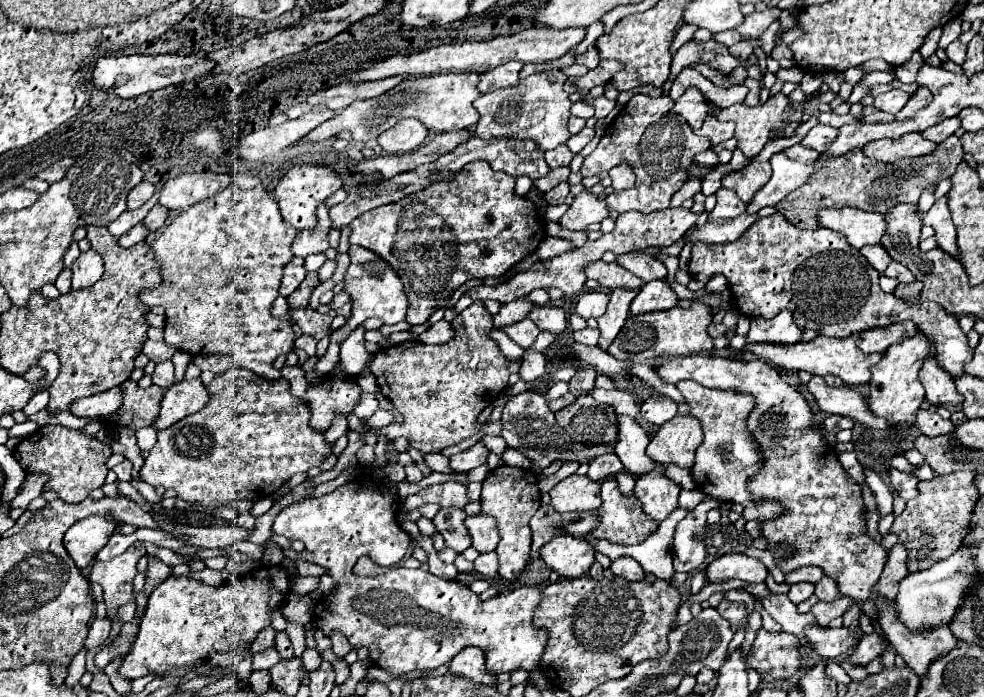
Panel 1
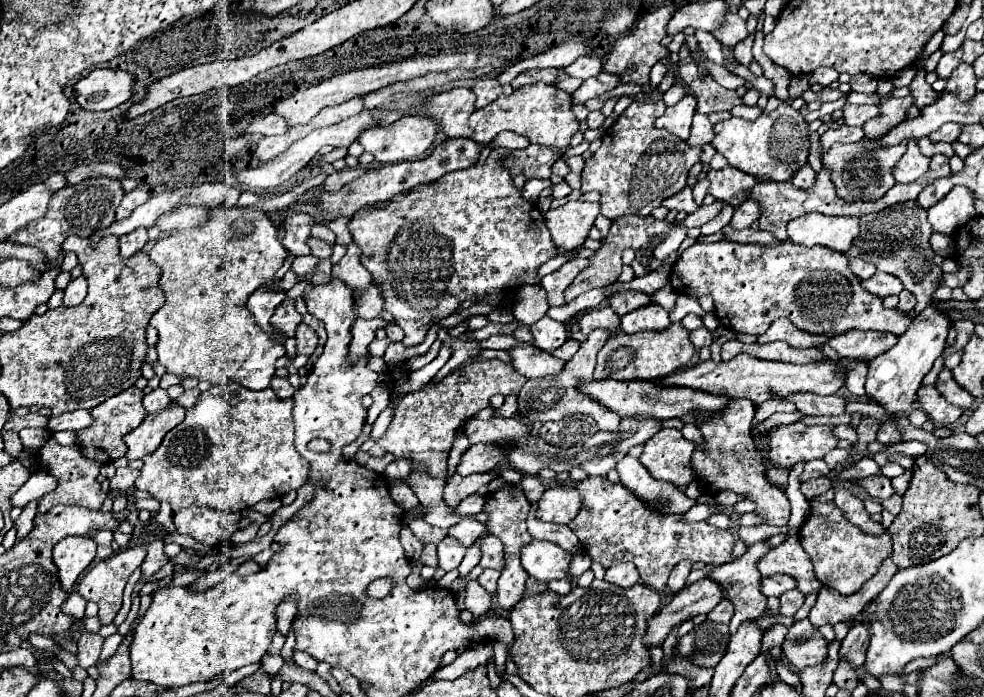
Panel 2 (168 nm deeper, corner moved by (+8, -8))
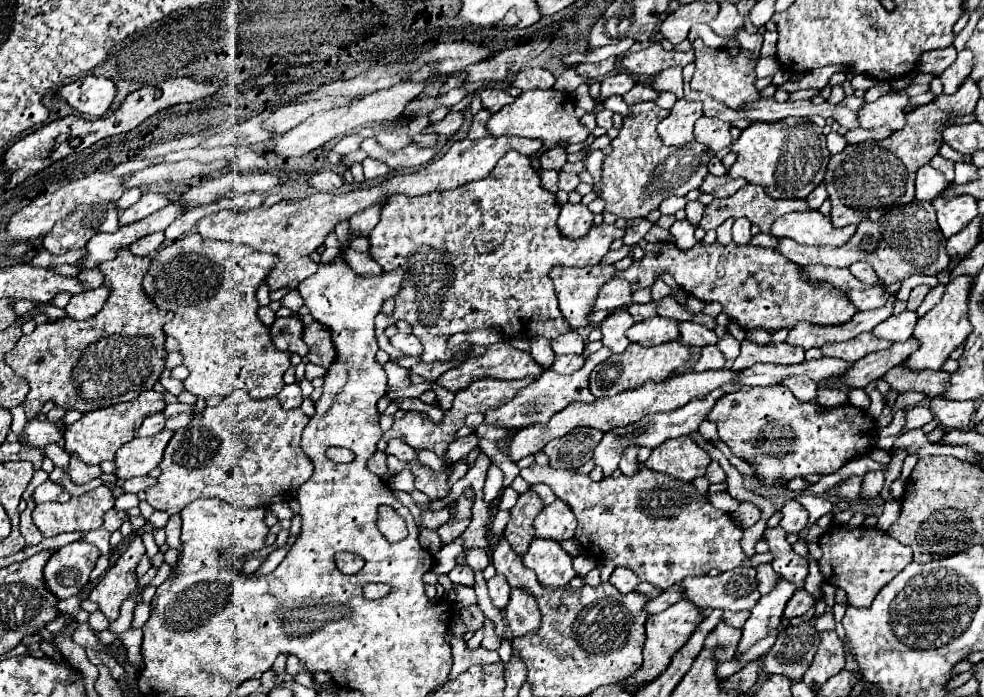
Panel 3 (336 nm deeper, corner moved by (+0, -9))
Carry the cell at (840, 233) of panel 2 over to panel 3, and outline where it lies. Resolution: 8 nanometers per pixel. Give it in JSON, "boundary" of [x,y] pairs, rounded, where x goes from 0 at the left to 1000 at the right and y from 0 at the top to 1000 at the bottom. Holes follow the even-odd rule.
{"boundary":[[[831,301],[803,304],[785,321],[783,336],[791,341],[805,341],[817,353],[856,353],[870,333],[870,324],[850,327],[843,310]]]}

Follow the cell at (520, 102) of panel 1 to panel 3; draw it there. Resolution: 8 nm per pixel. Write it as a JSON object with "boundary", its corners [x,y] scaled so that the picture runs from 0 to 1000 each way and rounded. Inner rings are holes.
{"boundary":[[[563,126],[530,132],[520,149],[516,149],[508,161],[500,164],[494,184],[500,195],[549,198],[553,204],[553,215],[559,215],[565,207],[589,207],[600,192],[598,184],[583,164],[583,143],[577,135],[567,132]]]}

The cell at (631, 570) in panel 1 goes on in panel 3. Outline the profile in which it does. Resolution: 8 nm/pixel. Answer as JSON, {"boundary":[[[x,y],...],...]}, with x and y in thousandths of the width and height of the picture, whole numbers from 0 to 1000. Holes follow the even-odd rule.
{"boundary":[[[626,815],[626,818],[622,821],[622,826],[620,826],[620,835],[622,835],[632,852],[642,849],[642,846],[650,838],[650,832],[646,829],[646,824],[644,824],[642,818],[638,818],[638,815]]]}

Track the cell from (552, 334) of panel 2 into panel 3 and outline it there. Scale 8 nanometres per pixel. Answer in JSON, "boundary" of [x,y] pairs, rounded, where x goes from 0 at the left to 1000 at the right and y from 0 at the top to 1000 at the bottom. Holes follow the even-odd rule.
{"boundary":[[[583,471],[573,476],[573,482],[567,482],[561,488],[561,502],[565,508],[591,508],[593,505],[593,488],[587,482]]]}

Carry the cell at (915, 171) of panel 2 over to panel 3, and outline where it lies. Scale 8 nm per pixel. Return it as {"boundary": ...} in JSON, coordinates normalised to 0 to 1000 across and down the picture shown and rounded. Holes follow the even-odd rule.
{"boundary":[[[939,235],[931,247],[931,287],[949,287],[963,264],[955,244]]]}

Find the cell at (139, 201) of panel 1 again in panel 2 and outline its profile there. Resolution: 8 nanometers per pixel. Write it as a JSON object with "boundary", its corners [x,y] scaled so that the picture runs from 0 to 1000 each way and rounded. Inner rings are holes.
{"boundary":[[[136,271],[136,274],[128,277],[126,286],[124,286],[124,291],[122,291],[122,297],[118,300],[118,314],[132,311],[132,306],[134,306],[138,297],[146,294],[148,288],[150,288],[150,277],[148,277],[146,271]]]}

